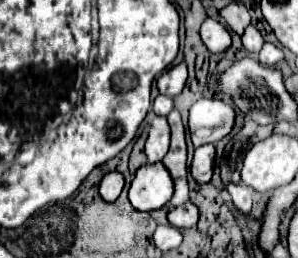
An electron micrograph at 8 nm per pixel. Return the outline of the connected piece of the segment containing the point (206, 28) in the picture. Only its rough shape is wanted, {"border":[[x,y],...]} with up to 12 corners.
{"border":[[207,17],[201,39],[211,53],[231,45],[231,35],[219,21]]}

